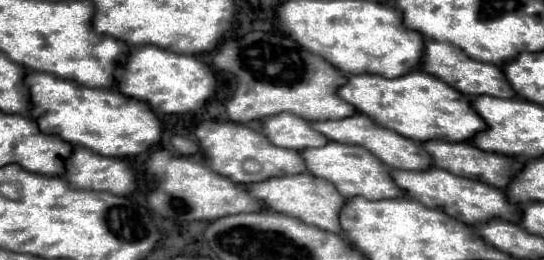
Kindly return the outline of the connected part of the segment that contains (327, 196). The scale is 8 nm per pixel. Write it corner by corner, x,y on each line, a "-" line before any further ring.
300,173
300,175
288,175
288,177
274,177
262,183
254,183
248,185
248,191
262,199
272,211
276,213
284,213
296,219
302,219
308,225
316,225
324,231
332,231
336,235
342,235
342,227
340,227
340,211
346,205
346,199
342,195
338,195
336,187
320,177
314,177
312,173

